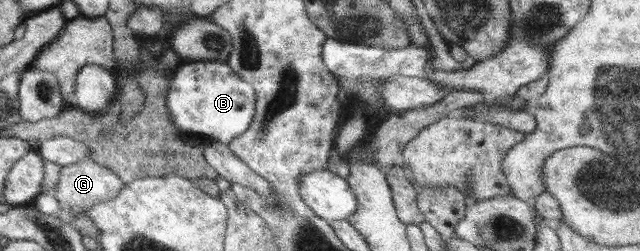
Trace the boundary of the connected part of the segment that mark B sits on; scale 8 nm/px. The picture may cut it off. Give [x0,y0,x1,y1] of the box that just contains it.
[166,61,256,144]

